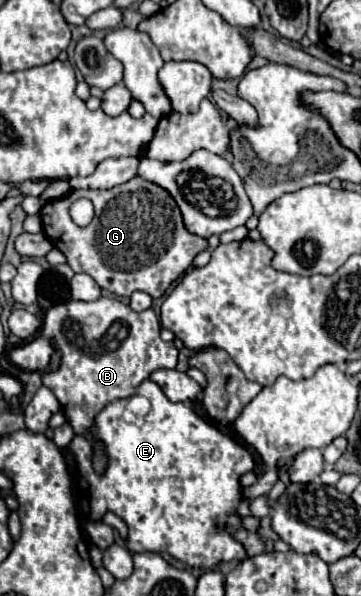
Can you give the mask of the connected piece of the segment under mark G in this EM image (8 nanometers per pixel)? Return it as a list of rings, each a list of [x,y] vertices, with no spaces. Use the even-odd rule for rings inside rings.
[[[140,176],[112,190],[72,190],[66,198],[52,200],[42,208],[42,224],[44,234],[48,234],[50,242],[66,256],[74,272],[84,272],[92,276],[100,288],[126,298],[136,290],[160,298],[172,282],[184,276],[196,254],[208,248],[206,238],[186,230],[180,208],[170,192]],[[80,198],[88,198],[96,208],[96,216],[86,228],[76,226],[70,218],[70,206]],[[186,242],[194,246],[186,248]]]

